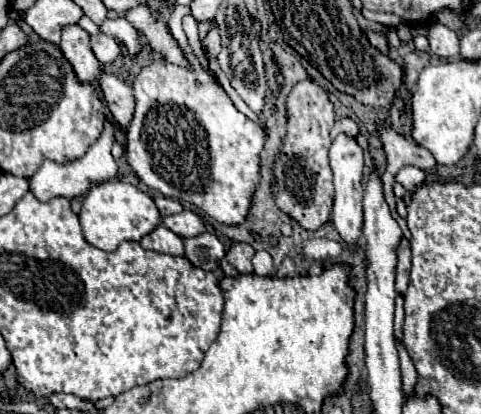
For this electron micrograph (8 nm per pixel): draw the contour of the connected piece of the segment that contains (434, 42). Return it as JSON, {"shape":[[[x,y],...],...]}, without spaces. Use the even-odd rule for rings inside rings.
{"shape":[[[432,24],[428,30],[428,40],[430,40],[430,48],[436,56],[440,58],[456,58],[458,56],[458,34],[442,24]]]}

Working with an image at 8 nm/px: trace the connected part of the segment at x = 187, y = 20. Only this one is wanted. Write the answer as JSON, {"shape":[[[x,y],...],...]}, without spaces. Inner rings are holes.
{"shape":[[[188,14],[188,16],[184,16],[182,24],[184,24],[184,32],[186,32],[186,36],[188,36],[188,44],[190,44],[190,48],[192,48],[192,50],[194,50],[194,54],[198,56],[200,64],[202,64],[204,68],[208,68],[208,62],[206,62],[204,52],[202,52],[202,48],[200,48],[200,38],[198,38],[198,22],[196,22],[196,20]]]}

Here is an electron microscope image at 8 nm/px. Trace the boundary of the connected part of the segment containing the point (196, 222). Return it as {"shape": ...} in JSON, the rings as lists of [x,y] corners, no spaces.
{"shape":[[[184,210],[180,214],[172,214],[172,216],[164,216],[162,218],[164,226],[170,228],[174,234],[186,238],[186,236],[198,236],[202,232],[206,232],[206,226],[202,222],[202,218],[198,214],[194,214],[192,210]]]}

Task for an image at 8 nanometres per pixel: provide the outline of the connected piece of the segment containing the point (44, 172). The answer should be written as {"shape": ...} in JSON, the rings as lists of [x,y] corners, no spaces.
{"shape":[[[112,120],[106,122],[104,126],[104,132],[100,134],[100,138],[96,140],[96,144],[90,146],[90,150],[86,152],[86,156],[62,166],[62,164],[56,164],[56,162],[50,162],[50,160],[44,160],[42,166],[36,170],[34,176],[28,178],[28,184],[30,184],[30,192],[40,200],[40,202],[48,202],[50,198],[56,198],[56,196],[64,196],[64,198],[76,198],[76,196],[84,196],[92,184],[98,184],[98,182],[106,182],[110,178],[116,176],[116,162],[110,154],[110,148],[112,148],[112,142],[114,142],[114,124]]]}

